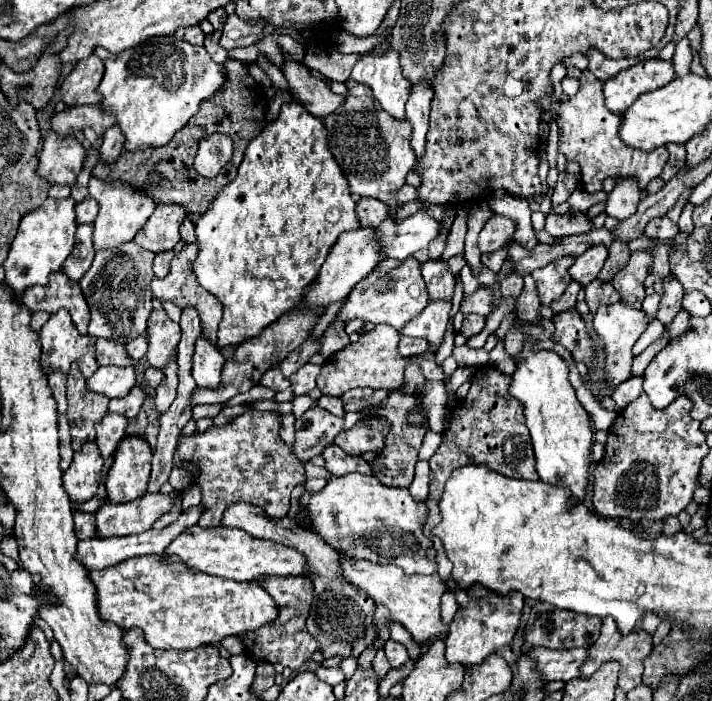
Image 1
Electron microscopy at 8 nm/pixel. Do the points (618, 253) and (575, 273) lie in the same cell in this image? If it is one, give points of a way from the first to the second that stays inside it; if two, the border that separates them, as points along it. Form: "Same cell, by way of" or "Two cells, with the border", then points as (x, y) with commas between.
Two cells, with the border (598, 278), (598, 275), (600, 274), (600, 271), (602, 270), (605, 260), (608, 256), (608, 248)

